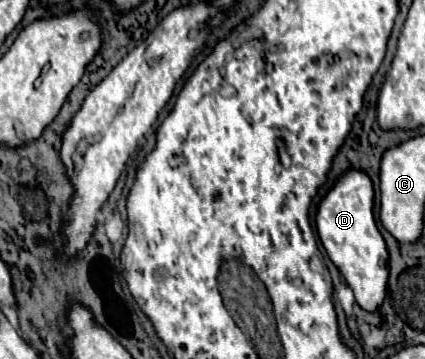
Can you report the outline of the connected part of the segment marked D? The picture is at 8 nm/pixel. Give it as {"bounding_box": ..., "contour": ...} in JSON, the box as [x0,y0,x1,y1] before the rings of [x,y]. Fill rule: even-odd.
{"bounding_box":[315,170,387,310],"contour":[[[347,170],[321,198],[315,214],[317,234],[333,264],[339,268],[355,300],[365,310],[375,310],[385,298],[387,286],[387,248],[373,218],[373,184],[363,170]]]}

